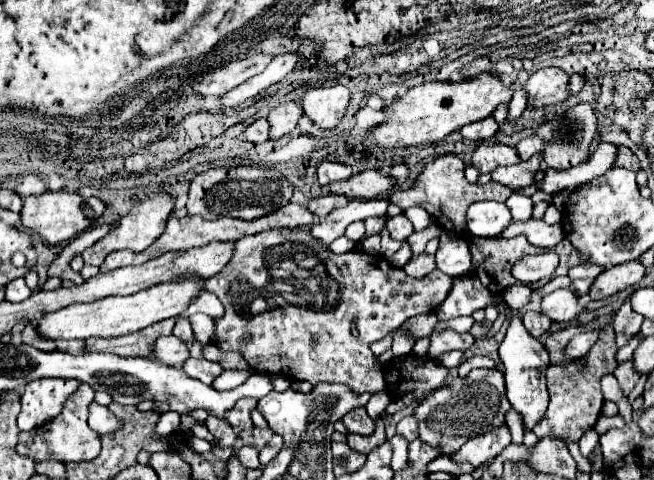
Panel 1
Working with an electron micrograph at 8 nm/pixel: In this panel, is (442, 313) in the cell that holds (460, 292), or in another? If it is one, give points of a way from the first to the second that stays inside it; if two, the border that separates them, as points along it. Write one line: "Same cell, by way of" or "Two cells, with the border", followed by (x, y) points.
Same cell, by way of (450, 303), (445, 316)

